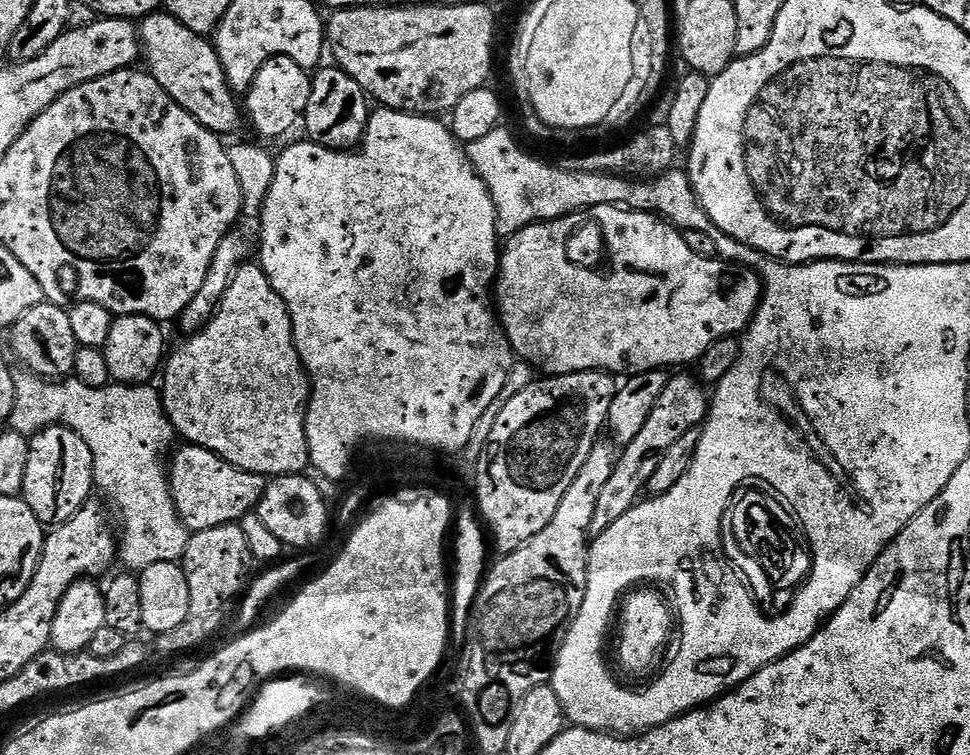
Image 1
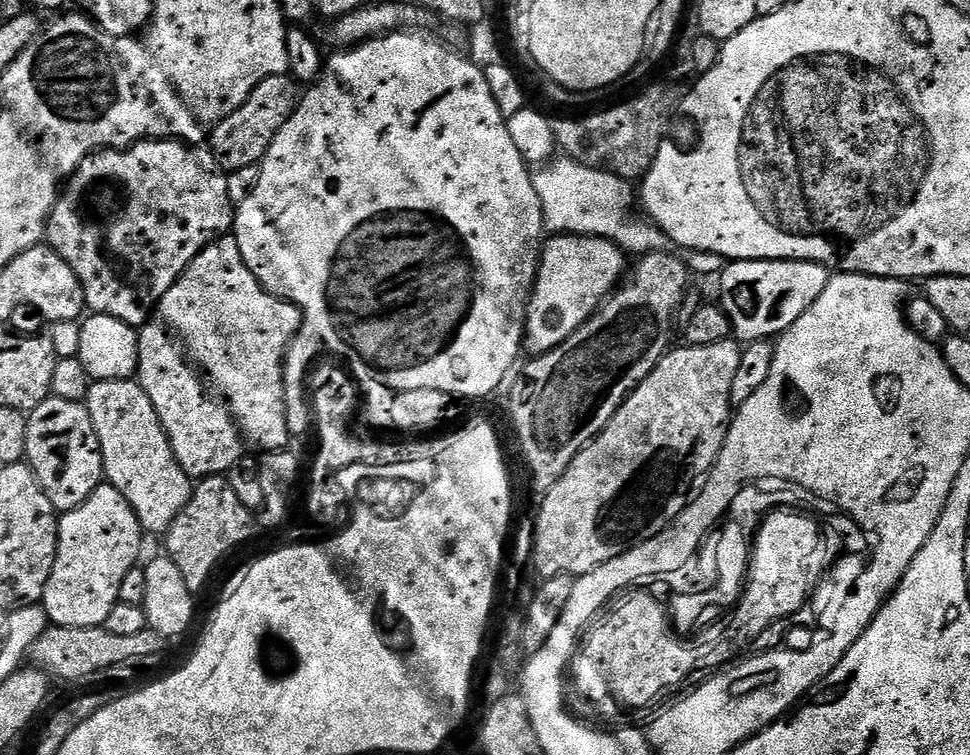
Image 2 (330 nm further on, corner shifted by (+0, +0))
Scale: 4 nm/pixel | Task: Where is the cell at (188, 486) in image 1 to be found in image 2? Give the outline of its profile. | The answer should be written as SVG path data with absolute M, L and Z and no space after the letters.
M139 379L92 380L86 407L94 434L98 434L105 481L126 498L145 533L167 533L174 518L190 502L194 480L176 463L164 427Z

